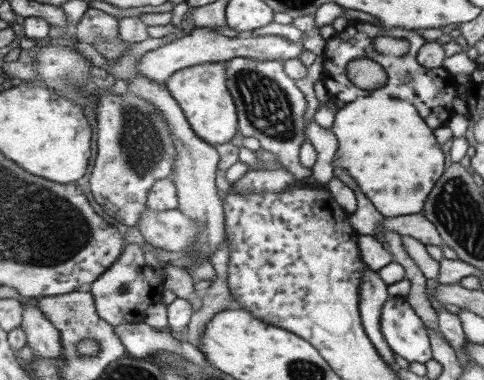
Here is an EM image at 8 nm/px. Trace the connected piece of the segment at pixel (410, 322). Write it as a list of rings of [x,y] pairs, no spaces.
[[[389,298],[380,311],[380,331],[387,346],[407,362],[426,363],[432,358],[426,328],[411,306],[402,298]]]

